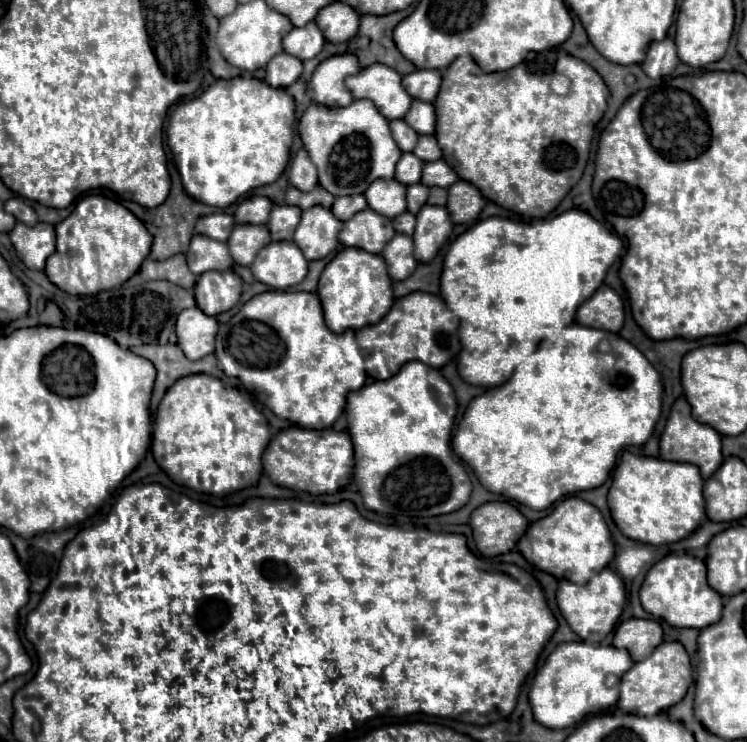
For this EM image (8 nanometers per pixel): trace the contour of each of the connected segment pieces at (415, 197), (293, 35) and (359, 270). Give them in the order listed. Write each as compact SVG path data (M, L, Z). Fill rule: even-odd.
M413 183L411 187L407 187L407 209L411 213L417 213L421 205L427 203L427 195L429 195L429 189L423 183Z
M315 21L307 23L305 27L293 27L285 37L283 37L283 49L289 55L295 55L297 59L313 59L325 43L323 33L315 25Z
M357 247L341 249L323 269L319 279L317 295L323 305L325 323L331 331L341 333L345 329L361 329L365 325L379 323L383 315L393 305L393 289L391 277L387 275L387 265L381 255L371 255ZM327 301L327 309L325 309Z

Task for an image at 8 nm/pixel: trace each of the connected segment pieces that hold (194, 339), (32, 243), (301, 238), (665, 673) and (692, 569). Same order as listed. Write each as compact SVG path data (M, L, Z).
M191 307L179 313L175 333L179 339L179 347L183 349L187 359L195 361L213 353L217 327L217 319L203 315L199 307Z
M17 223L9 237L17 257L29 269L43 269L47 257L55 253L55 229L49 223L37 223L33 227Z
M315 205L301 213L301 223L293 241L303 251L307 261L323 259L339 247L341 221L335 219L331 209Z
M665 641L659 647L655 647L655 651L647 659L633 663L627 675L623 675L619 683L621 695L617 709L633 715L655 715L659 711L667 711L671 705L683 699L691 681L693 681L691 661L685 647L679 641Z
M689 553L667 555L661 561L657 561L649 569L639 595L641 595L641 605L647 613L665 619L673 627L703 629L721 619L721 609L723 609L721 595L709 587L705 579L705 563Z

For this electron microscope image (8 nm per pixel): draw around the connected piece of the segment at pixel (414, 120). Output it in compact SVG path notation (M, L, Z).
M415 99L411 111L407 111L403 119L405 123L411 123L411 127L415 127L415 131L419 133L427 133L427 135L435 133L435 109L431 103L423 103Z

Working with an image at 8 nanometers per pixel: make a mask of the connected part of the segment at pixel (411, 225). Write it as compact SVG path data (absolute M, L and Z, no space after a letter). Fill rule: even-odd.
M405 211L403 215L397 215L393 219L393 227L397 233L405 233L405 235L413 235L415 231L415 215L411 215L409 211Z

